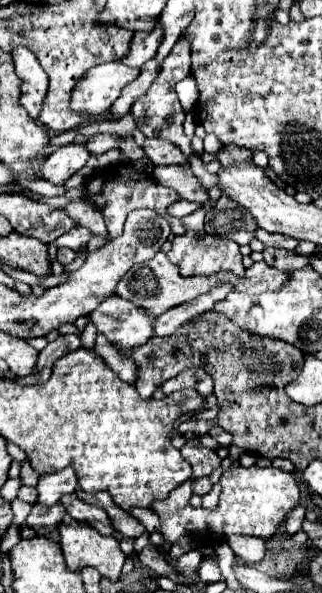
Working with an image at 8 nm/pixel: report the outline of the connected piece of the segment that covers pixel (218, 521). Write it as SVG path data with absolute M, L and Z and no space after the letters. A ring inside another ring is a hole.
M184 446L180 452L192 467L192 478L188 478L178 488L174 488L166 500L152 504L152 512L158 514L160 518L160 534L164 538L164 544L162 544L164 552L170 552L170 548L174 546L178 538L190 538L198 546L214 546L216 540L226 538L230 534L250 534L250 536L260 536L268 540L270 536L276 534L280 524L286 520L288 512L300 500L300 490L294 480L294 474L284 472L280 468L272 468L272 466L268 468L236 466L236 468L224 470L220 476L222 492L220 492L218 506L214 510L194 508L190 504L190 496L192 496L196 478L210 475L214 470L218 470L222 460L218 458L214 450L204 446L198 446L198 448Z

